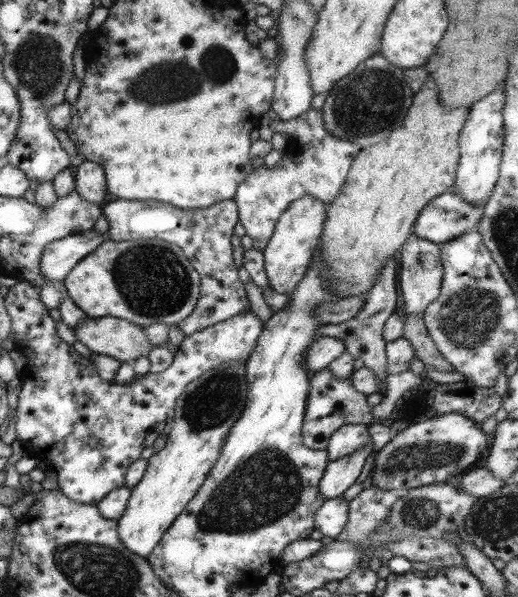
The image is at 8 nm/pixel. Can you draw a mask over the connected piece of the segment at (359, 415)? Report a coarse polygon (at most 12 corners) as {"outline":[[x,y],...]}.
{"outline":[[328,368],[311,376],[301,427],[324,451],[340,426],[374,421],[366,395]]}

